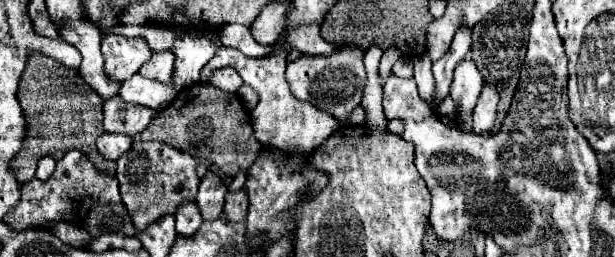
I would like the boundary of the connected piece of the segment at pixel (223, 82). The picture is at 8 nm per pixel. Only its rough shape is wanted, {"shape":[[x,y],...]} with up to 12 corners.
{"shape":[[234,68],[214,70],[208,84],[238,92],[244,80]]}

